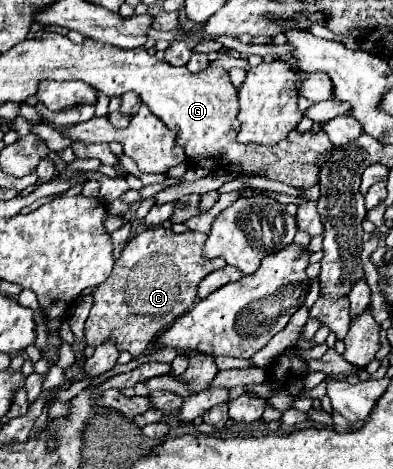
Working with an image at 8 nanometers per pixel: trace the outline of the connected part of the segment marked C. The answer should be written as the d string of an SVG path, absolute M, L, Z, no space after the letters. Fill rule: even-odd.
M150 228L140 232L136 238L132 238L124 250L122 256L114 262L114 270L108 276L106 282L102 282L94 290L94 306L90 310L90 316L86 320L86 344L88 346L100 346L106 340L114 340L116 348L122 352L130 352L132 358L138 358L148 344L156 338L156 334L164 332L176 318L186 314L194 302L196 302L196 288L204 276L208 276L214 270L224 268L224 260L204 260L202 258L202 248L204 248L206 234L200 232L184 232L184 234L174 234L168 228Z

